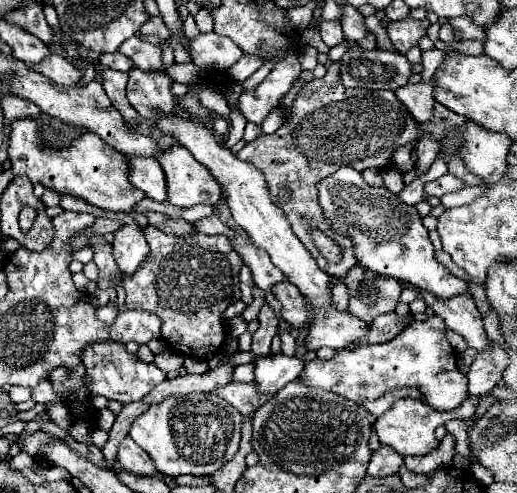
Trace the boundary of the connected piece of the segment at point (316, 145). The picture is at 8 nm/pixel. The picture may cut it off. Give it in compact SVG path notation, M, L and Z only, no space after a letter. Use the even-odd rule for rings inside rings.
M331 62L323 78L311 80L297 92L291 106L291 122L287 118L277 132L247 142L237 156L249 164L255 164L255 168L263 172L273 198L277 198L281 188L289 188L293 192L293 198L289 202L279 200L277 204L291 222L293 232L324 272L329 276L345 276L349 268L357 264L354 244L351 238L333 231L325 220L325 212L321 210L317 200L317 184L341 166L351 166L357 172L365 172L369 168L393 168L391 158L397 148L405 144L417 144L425 134L441 142L453 128L459 128L465 122L467 120L461 114L455 114L443 104L435 102L433 120L427 120L427 124L417 124L417 120L409 116L409 110L395 96L395 92L365 92L363 88L345 88L341 84L341 62ZM301 216L309 216L327 236L339 242L343 250L343 260L339 264L329 264L321 256L321 252L311 242L311 236L301 222Z

